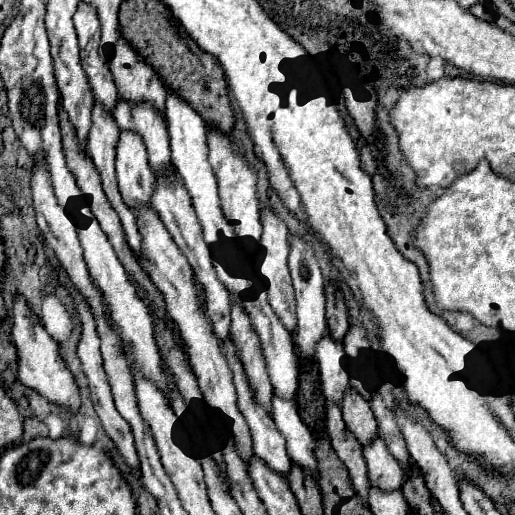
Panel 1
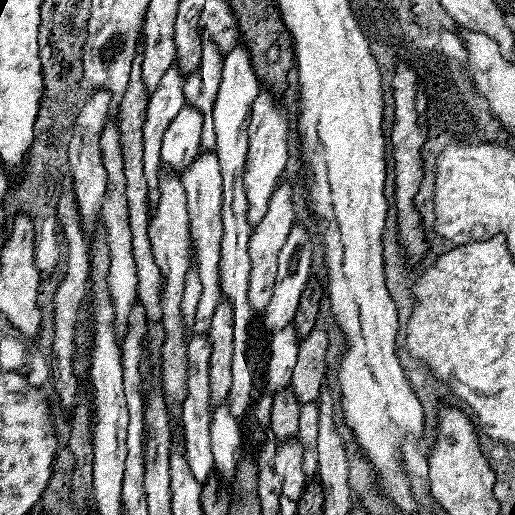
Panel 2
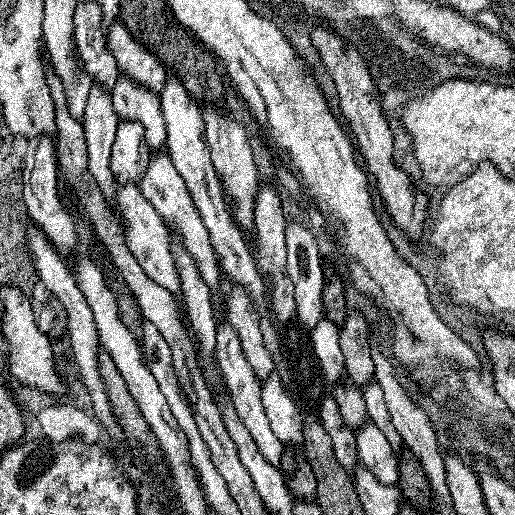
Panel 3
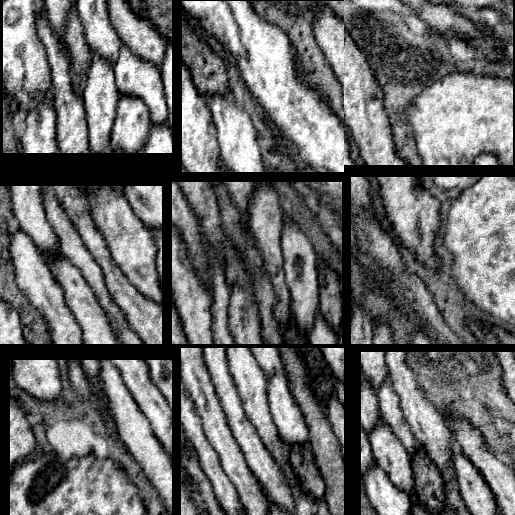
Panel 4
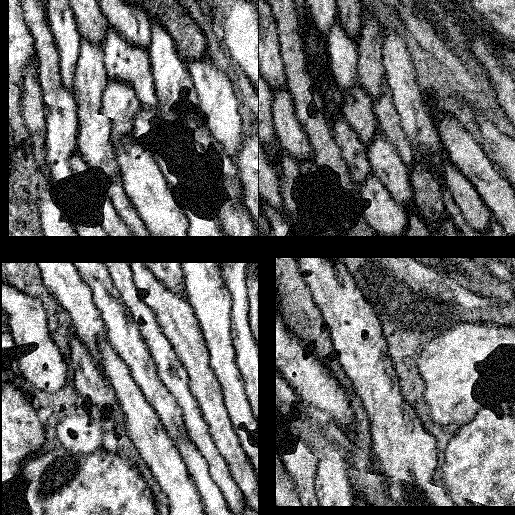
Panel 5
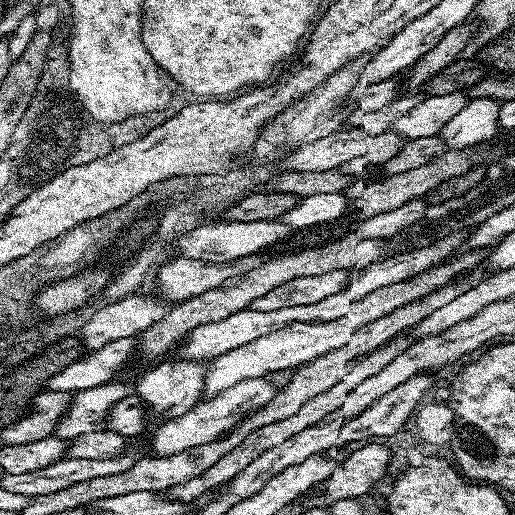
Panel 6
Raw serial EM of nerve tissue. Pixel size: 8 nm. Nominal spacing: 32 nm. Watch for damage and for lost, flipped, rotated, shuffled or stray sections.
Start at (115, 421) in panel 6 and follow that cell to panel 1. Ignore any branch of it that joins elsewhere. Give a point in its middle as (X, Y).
(135, 176)

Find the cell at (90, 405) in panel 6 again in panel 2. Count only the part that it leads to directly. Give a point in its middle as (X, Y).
(199, 93)

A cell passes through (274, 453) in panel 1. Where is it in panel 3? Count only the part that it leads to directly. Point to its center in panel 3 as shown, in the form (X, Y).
(241, 381)

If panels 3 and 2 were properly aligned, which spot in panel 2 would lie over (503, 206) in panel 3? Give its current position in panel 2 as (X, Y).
(501, 283)

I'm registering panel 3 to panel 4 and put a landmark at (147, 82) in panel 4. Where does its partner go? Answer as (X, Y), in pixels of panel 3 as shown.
(145, 101)

